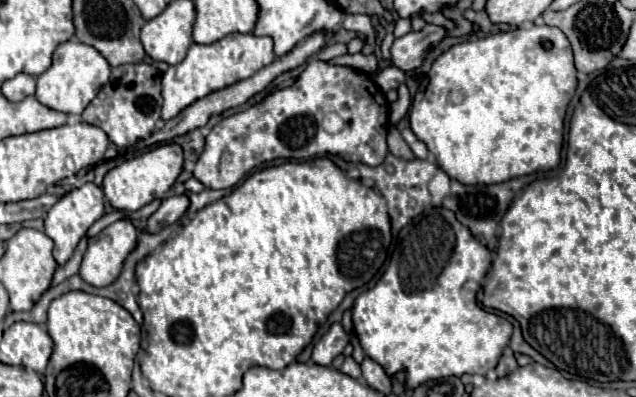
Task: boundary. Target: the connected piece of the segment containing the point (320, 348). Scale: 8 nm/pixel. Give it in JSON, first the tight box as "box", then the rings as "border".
{"box":[312,323,348,365],"border":[[[334,323],[328,329],[328,333],[324,333],[320,337],[320,341],[314,345],[312,361],[318,363],[318,365],[330,365],[332,359],[336,355],[340,355],[346,345],[348,345],[348,335],[346,335],[344,327],[340,323]]]}

